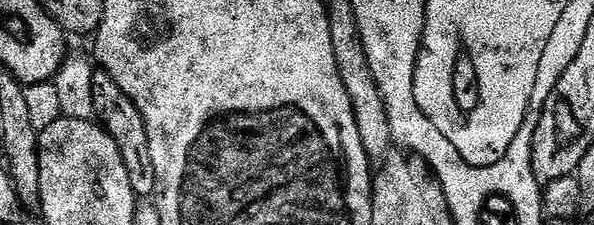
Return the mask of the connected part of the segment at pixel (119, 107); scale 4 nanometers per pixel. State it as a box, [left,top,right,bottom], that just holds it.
[93,70,156,198]

